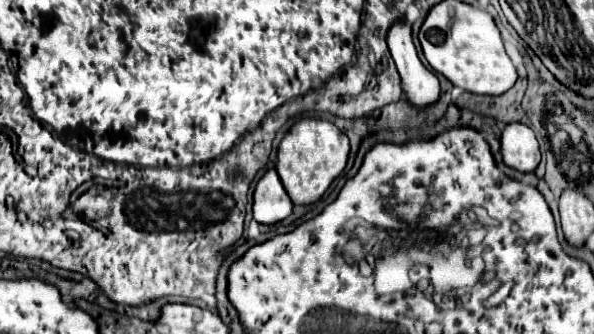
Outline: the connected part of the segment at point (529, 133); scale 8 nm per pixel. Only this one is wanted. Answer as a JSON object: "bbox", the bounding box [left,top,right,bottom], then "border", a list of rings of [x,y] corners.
{"bbox":[501,122,541,172],"border":[[[511,122],[501,132],[503,164],[519,172],[535,172],[541,152],[533,130],[521,122]]]}

